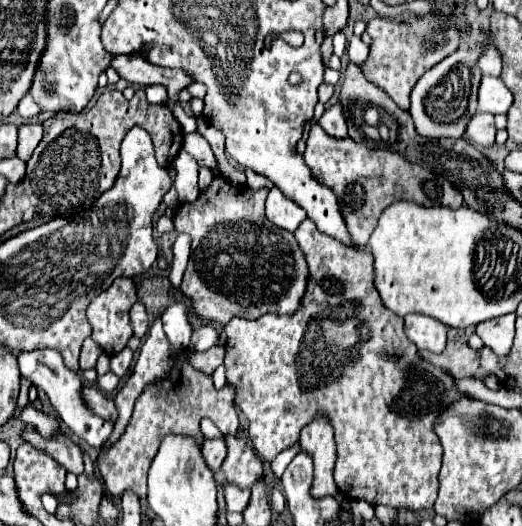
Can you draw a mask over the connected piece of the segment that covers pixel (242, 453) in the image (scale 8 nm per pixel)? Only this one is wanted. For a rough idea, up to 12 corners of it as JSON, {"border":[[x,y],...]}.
{"border":[[224,437],[226,481],[250,489],[262,477],[262,461],[246,441]]}

